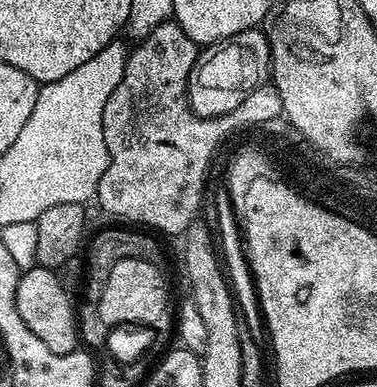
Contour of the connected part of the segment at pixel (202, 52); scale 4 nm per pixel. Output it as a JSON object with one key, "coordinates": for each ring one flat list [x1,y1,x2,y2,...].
{"coordinates":[[258,28,245,30,223,42,206,44,199,49,186,85,186,99,196,116,215,118,232,112,271,77,270,39,260,31]]}

